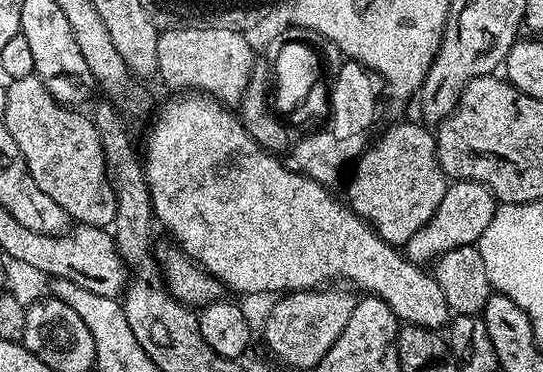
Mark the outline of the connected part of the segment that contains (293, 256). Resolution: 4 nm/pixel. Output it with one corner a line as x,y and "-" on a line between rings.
175,93
172,94
172,96
172,99
167,99
164,101
164,103
162,101
161,106
157,111
157,114
159,113
159,120
157,120
155,123
155,131
151,131
147,135
147,159
145,155
145,174
147,176
147,191
149,194
151,194
151,210
153,212
154,218
157,220
157,223
159,218
160,225
172,235
168,236
174,240
177,246
179,246
179,248
181,248
181,250
183,250
189,258
198,263
204,271
208,271
208,273
212,275
214,279
218,279
228,292
240,291
240,293
243,295
263,295
266,293
266,291
279,291
275,293
286,293
288,291
309,291
312,289
322,288
324,285
330,284
332,281
339,281
335,279
344,279
345,282
352,283
352,285
347,284
352,288
360,287
360,289
363,290
363,293
366,293
367,295
375,295
381,301
385,301
389,305
389,309
393,309
396,319
402,321
404,324
413,327
428,327
430,331
439,331
440,329
446,328
448,324
450,324
453,318
453,313
445,301
445,293
441,293
441,287
437,285
435,276
430,270
424,269
422,266
420,266
420,264
412,263
411,260
407,258
406,254
399,252
398,255
398,253
395,252
398,250
396,250
392,244
385,242
385,240
381,238
381,236
379,236
378,233
376,233
374,229
358,215
358,213
351,210
350,206
345,205
342,198
339,198
340,200
334,199
334,197
331,196
329,192
327,192
330,190
328,190
324,184
313,181
308,175
303,175
300,171
291,170
290,166
288,166
284,160
283,163
281,160
279,160
282,158
280,158
278,154
267,151
261,145
257,145
257,141
253,141
253,137
249,137
249,133
246,131
246,129
244,129
242,123
239,122
239,116
234,110
225,109
224,104
220,103
219,100
212,99
211,96
202,93

